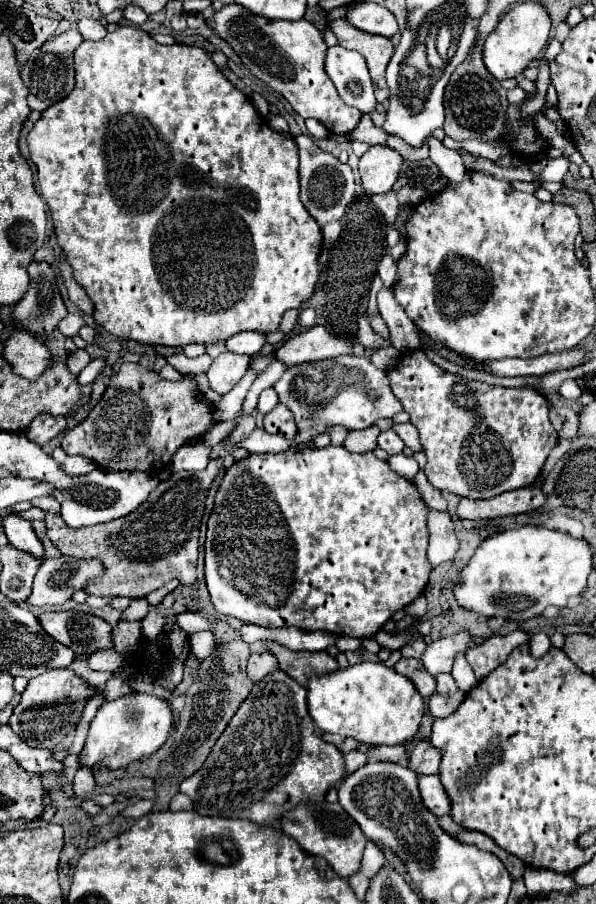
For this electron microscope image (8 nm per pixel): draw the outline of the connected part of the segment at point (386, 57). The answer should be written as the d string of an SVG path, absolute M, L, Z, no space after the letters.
M336 19L330 23L332 33L336 35L338 43L344 49L354 49L358 53L364 55L368 69L370 69L370 77L374 83L374 95L376 101L384 103L388 99L388 85L386 85L386 65L394 53L394 45L388 37L380 37L380 35L368 35L364 31L352 29L344 19Z

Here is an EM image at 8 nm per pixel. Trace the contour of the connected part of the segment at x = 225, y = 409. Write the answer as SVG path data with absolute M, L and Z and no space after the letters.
M250 369L244 379L228 393L228 395L218 395L218 399L210 401L212 403L212 413L214 413L214 421L220 423L220 421L230 421L234 419L240 411L242 411L242 403L244 403L244 397L250 389L250 385L254 383L254 371Z

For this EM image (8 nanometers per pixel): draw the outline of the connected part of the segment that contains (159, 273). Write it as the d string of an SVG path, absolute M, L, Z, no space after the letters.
M132 25L128 27L120 27L114 33L108 33L104 39L100 41L84 41L78 45L78 49L74 51L74 67L76 67L76 85L72 89L72 93L68 97L64 97L60 103L48 107L42 117L34 123L30 135L28 135L28 147L30 147L30 159L34 161L36 169L38 169L38 185L40 185L40 195L46 197L46 203L50 207L52 213L52 221L54 221L54 229L56 229L56 239L58 245L62 247L66 261L72 263L74 269L74 279L86 289L88 297L94 301L94 319L96 323L106 329L110 335L118 337L118 339L132 339L138 343L148 343L148 345L168 345L168 347L184 347L188 343L218 343L218 341L226 341L228 337L242 333L242 331L258 331L262 335L278 331L282 315L288 309L298 309L304 301L308 301L312 297L314 285L318 281L318 255L322 253L322 229L320 225L314 221L314 217L304 209L300 197L298 197L298 161L296 161L296 145L294 145L294 137L290 133L276 133L270 129L270 125L266 123L266 119L262 115L258 115L258 111L254 109L252 101L240 93L224 75L222 71L214 65L214 61L210 59L210 53L206 53L200 47L188 47L188 45L160 45L156 43L146 31L140 31Z

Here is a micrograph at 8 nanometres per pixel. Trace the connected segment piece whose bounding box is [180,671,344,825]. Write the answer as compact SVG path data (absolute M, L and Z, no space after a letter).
M276 671L260 681L260 685L254 685L244 705L240 705L232 717L226 733L220 735L212 747L212 753L204 761L202 769L182 781L180 793L192 799L194 809L200 815L248 819L258 825L272 825L272 821L282 819L282 815L296 807L296 803L324 801L324 793L342 781L342 777L342 753L332 743L326 743L322 737L314 735L314 721L306 707L306 689L292 681L284 671Z

